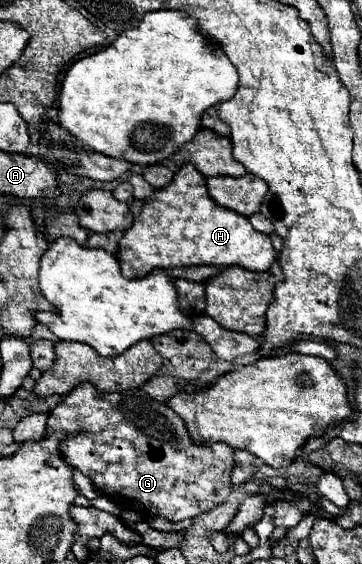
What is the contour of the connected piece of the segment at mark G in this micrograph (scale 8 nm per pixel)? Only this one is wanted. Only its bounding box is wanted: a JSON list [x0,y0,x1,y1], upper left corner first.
[48,384,234,522]

